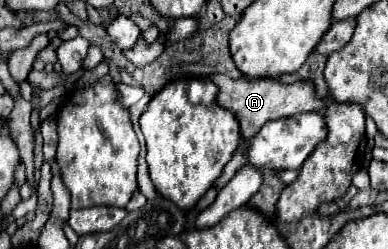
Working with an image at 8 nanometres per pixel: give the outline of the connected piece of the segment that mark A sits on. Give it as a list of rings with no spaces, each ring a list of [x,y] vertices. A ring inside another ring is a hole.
[[[221,74],[209,76],[209,78],[219,88],[217,102],[223,108],[233,110],[233,114],[237,116],[237,120],[241,124],[243,142],[253,138],[261,130],[261,126],[269,120],[289,118],[293,114],[305,114],[305,112],[319,112],[325,108],[325,100],[317,96],[315,84],[311,80],[303,80],[303,82],[295,82],[295,84],[281,84],[281,82],[271,80],[271,78],[257,78],[257,80],[239,78],[239,80],[233,80],[233,78],[221,76]]]

